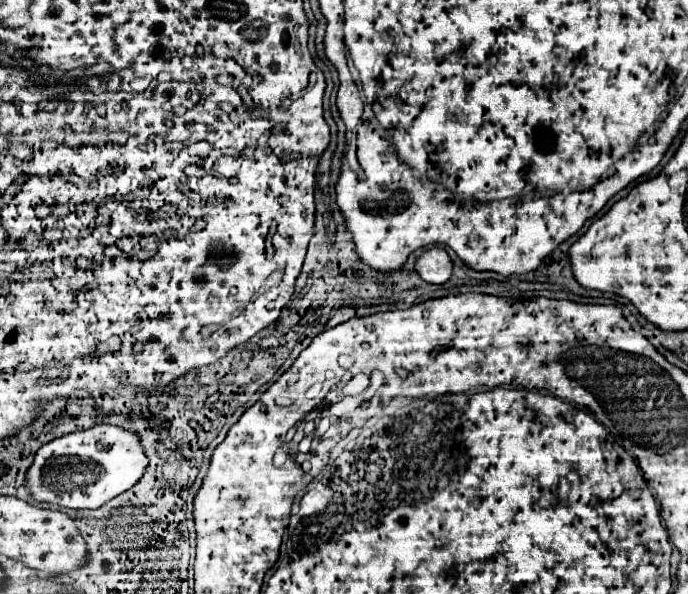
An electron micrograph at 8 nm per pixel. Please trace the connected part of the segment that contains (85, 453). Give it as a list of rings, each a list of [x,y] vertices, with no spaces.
[[[98,424],[90,430],[80,430],[44,444],[26,470],[26,488],[36,502],[64,508],[100,508],[104,502],[132,488],[148,460],[138,442],[138,436],[118,426]]]

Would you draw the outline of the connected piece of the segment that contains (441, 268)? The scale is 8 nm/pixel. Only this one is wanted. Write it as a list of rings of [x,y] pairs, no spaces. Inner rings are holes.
[[[430,248],[416,260],[416,272],[424,282],[444,284],[452,274],[452,260],[442,248]]]

